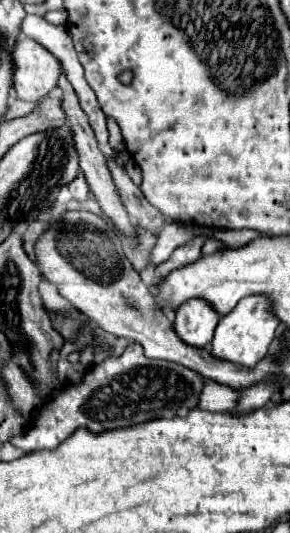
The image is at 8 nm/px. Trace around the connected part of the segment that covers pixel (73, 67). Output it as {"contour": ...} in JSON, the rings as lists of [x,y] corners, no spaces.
{"contour":[[[27,16],[27,18],[23,20],[23,24],[21,24],[21,32],[23,32],[25,36],[33,38],[35,42],[39,42],[41,46],[45,46],[49,52],[53,52],[53,56],[61,62],[67,80],[71,82],[73,90],[75,90],[77,96],[79,96],[79,104],[81,104],[83,112],[89,116],[89,124],[91,124],[91,128],[93,128],[93,132],[95,132],[95,138],[97,138],[97,142],[99,142],[99,146],[103,148],[103,144],[109,144],[109,134],[107,134],[107,126],[105,126],[105,114],[103,114],[103,110],[99,108],[99,102],[97,102],[97,98],[95,98],[95,92],[89,88],[89,84],[87,84],[87,80],[85,80],[85,76],[83,76],[83,66],[81,66],[81,62],[79,62],[79,58],[77,58],[77,52],[75,52],[75,48],[73,48],[71,34],[67,32],[67,28],[65,28],[65,26],[53,26],[53,24],[49,24],[49,22],[47,22],[45,18],[41,18],[41,16]]]}

